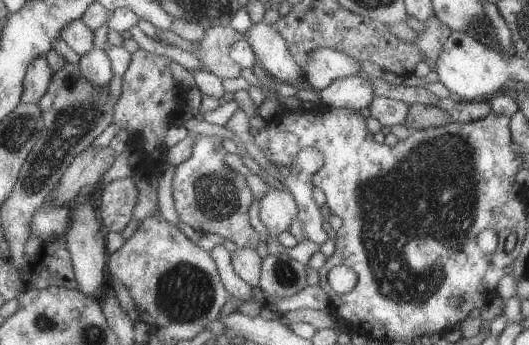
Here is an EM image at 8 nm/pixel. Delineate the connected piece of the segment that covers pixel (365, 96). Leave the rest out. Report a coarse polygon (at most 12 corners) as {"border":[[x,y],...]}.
{"border":[[366,77],[334,79],[318,92],[321,107],[354,111],[374,94]]}

